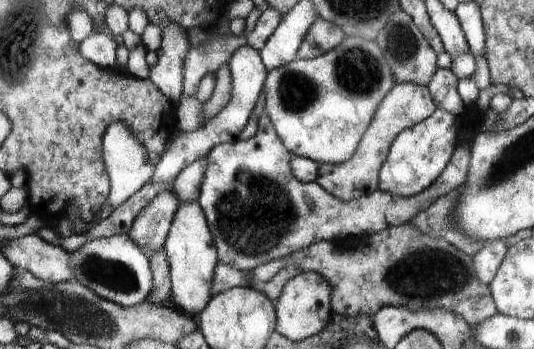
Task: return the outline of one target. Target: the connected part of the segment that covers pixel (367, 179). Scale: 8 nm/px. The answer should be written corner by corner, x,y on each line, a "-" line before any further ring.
395,83
378,104
371,124
361,137
355,154
349,161
341,164
320,163
315,182
335,195
335,198
342,199
346,203
374,193
378,189
378,174
381,165
385,162
395,137
403,130
425,121
426,118
437,112
437,109
437,103
434,101
429,87
415,83

